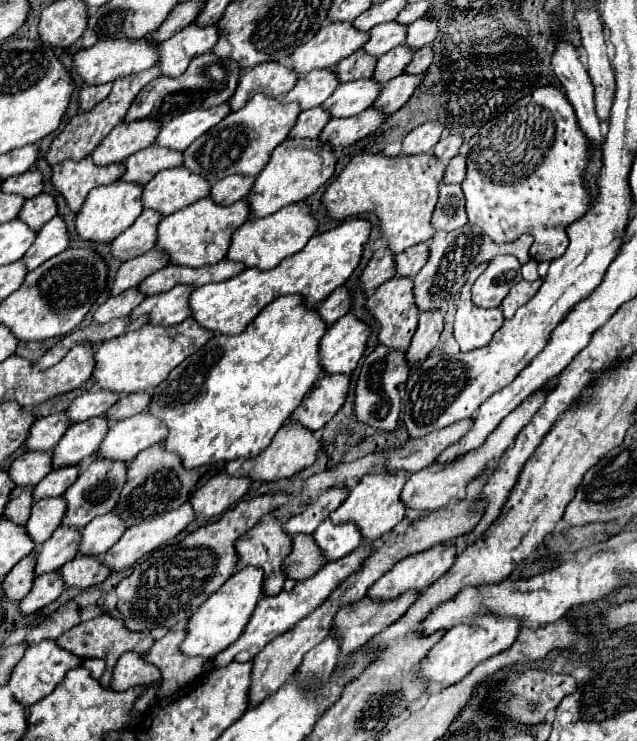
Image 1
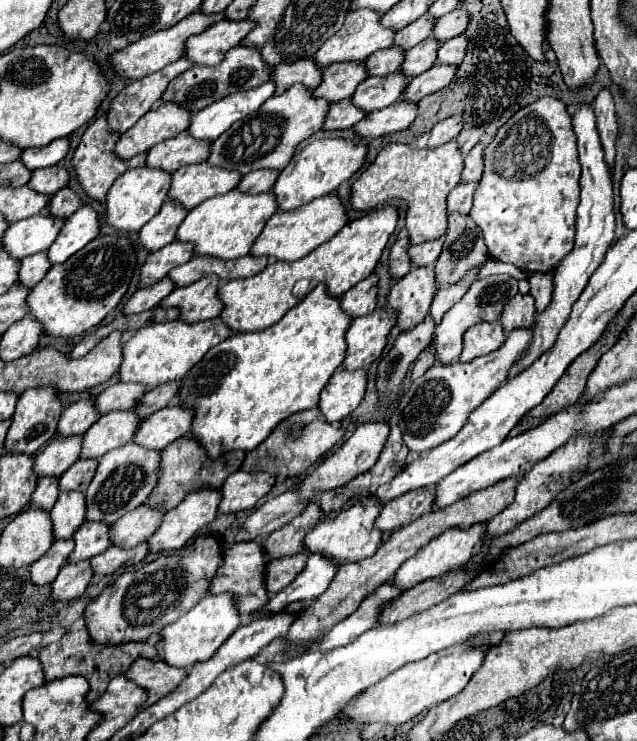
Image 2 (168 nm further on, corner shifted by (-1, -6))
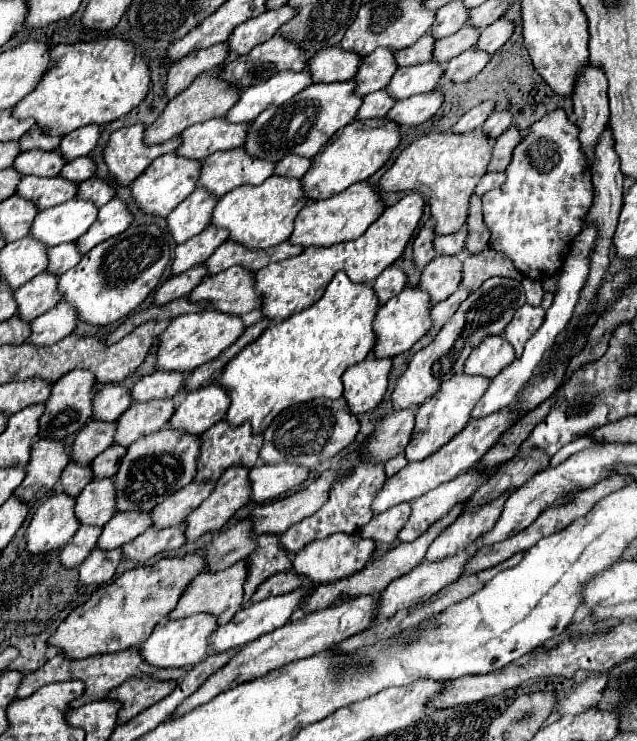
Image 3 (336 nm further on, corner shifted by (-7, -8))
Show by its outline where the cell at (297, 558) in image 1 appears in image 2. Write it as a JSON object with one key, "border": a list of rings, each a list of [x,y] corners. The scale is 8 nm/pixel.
{"border":[[[305,552],[273,560],[265,568],[265,586],[267,586],[267,592],[275,594],[275,592],[283,590],[285,586],[289,586],[299,576],[299,572],[303,570],[305,562],[307,562],[307,554]]]}

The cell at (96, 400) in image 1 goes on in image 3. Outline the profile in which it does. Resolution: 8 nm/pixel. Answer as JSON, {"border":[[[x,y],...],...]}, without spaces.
{"border":[[[153,372],[149,376],[143,376],[131,390],[131,402],[149,402],[149,400],[165,400],[165,398],[173,398],[177,392],[177,388],[181,388],[181,380],[185,378],[185,374],[177,374],[177,372]]]}

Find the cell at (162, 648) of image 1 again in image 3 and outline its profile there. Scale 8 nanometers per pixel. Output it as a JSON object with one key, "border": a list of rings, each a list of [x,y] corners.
{"border":[[[129,678],[125,684],[121,684],[109,698],[121,700],[123,710],[119,712],[119,722],[125,724],[131,718],[135,718],[139,712],[147,710],[151,704],[165,698],[177,684],[175,682],[159,682],[155,678]]]}

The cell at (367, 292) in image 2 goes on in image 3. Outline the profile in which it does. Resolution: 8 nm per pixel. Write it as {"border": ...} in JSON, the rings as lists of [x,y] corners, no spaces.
{"border":[[[389,266],[379,278],[377,278],[377,282],[373,284],[373,290],[375,290],[375,296],[379,298],[379,304],[385,304],[389,298],[393,298],[393,294],[397,296],[401,290],[403,290],[403,286],[405,286],[405,274],[399,270],[399,268],[395,268],[395,266]]]}

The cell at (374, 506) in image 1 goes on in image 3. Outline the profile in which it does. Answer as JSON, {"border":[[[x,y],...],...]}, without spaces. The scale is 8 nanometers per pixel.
{"border":[[[337,532],[333,536],[327,536],[325,540],[313,540],[313,544],[307,544],[305,548],[301,548],[301,552],[297,552],[293,558],[293,568],[317,584],[335,582],[361,570],[371,558],[373,550],[375,550],[375,542],[361,538],[359,532],[353,532],[353,534]]]}

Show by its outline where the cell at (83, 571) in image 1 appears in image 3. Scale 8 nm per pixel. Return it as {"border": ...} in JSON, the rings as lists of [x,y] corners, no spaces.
{"border":[[[177,524],[173,528],[163,528],[163,530],[153,530],[153,528],[145,530],[141,536],[121,546],[123,558],[145,564],[159,552],[177,550],[179,546],[185,544],[185,538],[181,536],[181,528],[183,524]]]}

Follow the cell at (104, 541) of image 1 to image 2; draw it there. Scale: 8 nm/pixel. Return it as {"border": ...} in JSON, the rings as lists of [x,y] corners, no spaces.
{"border":[[[139,506],[131,512],[127,512],[123,518],[119,518],[115,524],[111,524],[111,540],[117,546],[137,546],[145,542],[157,528],[159,522],[163,520],[163,514],[167,510],[163,508],[153,508],[153,506]]]}

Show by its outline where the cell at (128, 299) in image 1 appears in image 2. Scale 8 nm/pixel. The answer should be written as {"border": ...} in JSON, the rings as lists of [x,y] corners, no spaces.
{"border":[[[163,278],[153,286],[141,288],[129,298],[129,302],[123,308],[123,314],[139,314],[139,312],[151,310],[151,308],[159,306],[159,302],[165,296],[169,296],[173,290],[175,290],[175,284],[171,282],[171,278]]]}

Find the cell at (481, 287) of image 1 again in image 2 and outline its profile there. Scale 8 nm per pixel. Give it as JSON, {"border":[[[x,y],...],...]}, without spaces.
{"border":[[[499,274],[499,276],[489,276],[489,278],[475,280],[473,286],[469,288],[469,292],[443,316],[443,320],[435,328],[435,338],[433,338],[435,362],[437,364],[451,364],[453,360],[457,360],[459,354],[461,354],[465,330],[469,330],[471,326],[475,326],[479,322],[495,322],[495,320],[499,320],[505,304],[515,294],[517,294],[517,280],[511,278],[511,276]]]}

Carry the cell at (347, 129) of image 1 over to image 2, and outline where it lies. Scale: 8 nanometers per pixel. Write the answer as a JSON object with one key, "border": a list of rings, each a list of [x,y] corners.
{"border":[[[397,100],[395,104],[369,112],[359,124],[355,124],[355,132],[361,136],[379,138],[383,134],[391,134],[397,130],[405,130],[417,118],[417,104],[407,100]]]}

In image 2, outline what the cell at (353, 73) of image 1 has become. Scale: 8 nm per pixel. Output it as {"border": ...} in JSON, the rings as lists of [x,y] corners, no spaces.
{"border":[[[391,46],[387,50],[379,50],[371,54],[371,58],[365,60],[365,66],[371,76],[387,76],[401,68],[405,58],[405,50],[399,50],[399,46]]]}

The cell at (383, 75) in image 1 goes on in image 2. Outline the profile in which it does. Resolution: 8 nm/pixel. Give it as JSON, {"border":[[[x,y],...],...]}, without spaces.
{"border":[[[429,36],[427,40],[423,40],[421,44],[413,46],[411,50],[405,52],[405,62],[401,66],[401,72],[407,76],[407,78],[415,78],[423,72],[427,72],[433,64],[435,64],[435,58],[437,58],[437,50],[443,42],[437,40],[435,36]]]}

